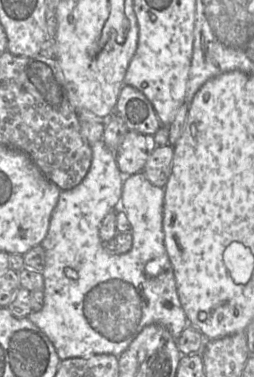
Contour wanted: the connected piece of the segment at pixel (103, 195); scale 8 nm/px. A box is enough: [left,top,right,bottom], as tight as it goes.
[27,140,188,361]

